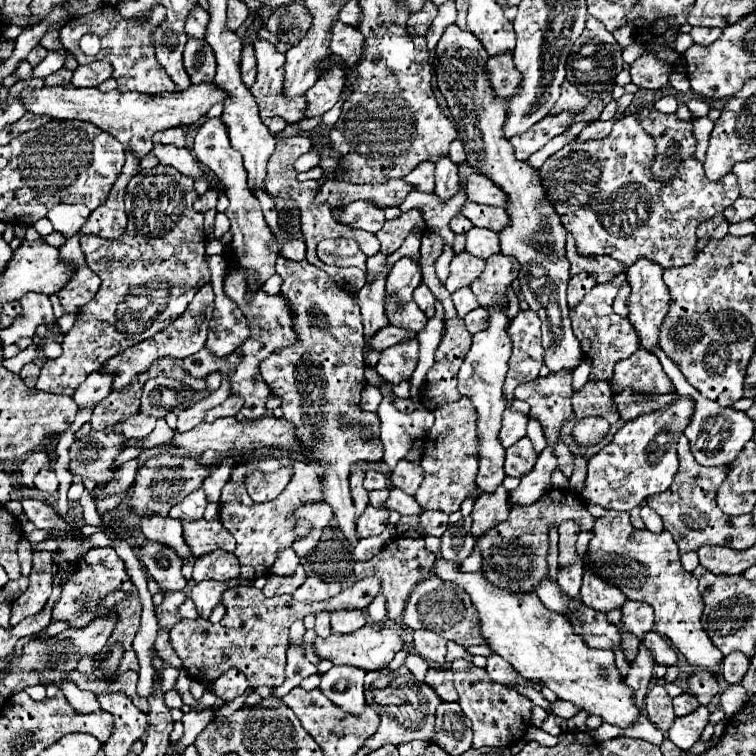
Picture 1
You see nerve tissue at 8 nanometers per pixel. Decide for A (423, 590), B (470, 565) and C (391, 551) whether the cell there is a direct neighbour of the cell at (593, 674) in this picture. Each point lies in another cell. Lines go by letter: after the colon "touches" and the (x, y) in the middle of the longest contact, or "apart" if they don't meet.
A: touches (469, 597)
B: touches (467, 572)
C: touches (430, 551)

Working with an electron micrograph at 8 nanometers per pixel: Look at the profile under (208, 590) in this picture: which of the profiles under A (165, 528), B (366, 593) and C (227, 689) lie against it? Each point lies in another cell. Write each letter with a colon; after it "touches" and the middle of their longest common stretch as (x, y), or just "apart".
A: apart
B: touches (222, 595)
C: apart

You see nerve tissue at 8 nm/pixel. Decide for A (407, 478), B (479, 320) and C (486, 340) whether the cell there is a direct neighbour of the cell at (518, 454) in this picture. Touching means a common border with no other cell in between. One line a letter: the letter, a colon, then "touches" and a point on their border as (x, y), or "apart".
A: apart
B: apart
C: touches (504, 463)

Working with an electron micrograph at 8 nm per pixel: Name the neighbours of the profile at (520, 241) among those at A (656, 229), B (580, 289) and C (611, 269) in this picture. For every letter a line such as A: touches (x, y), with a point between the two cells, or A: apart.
A: touches (549, 201)
B: touches (566, 294)
C: touches (565, 254)

